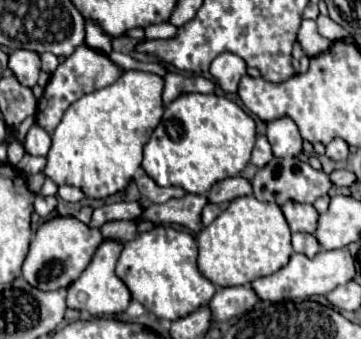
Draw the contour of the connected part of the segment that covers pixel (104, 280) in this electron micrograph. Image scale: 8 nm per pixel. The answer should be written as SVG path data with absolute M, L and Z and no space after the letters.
M106 239L100 243L90 265L84 269L84 273L78 277L78 281L74 281L68 287L66 303L70 309L82 309L82 311L88 311L90 315L98 315L98 317L116 315L116 313L126 311L128 303L132 301L132 295L130 295L130 289L124 285L124 281L116 275L116 263L120 259L122 247L124 247L124 243L114 241L114 239Z

